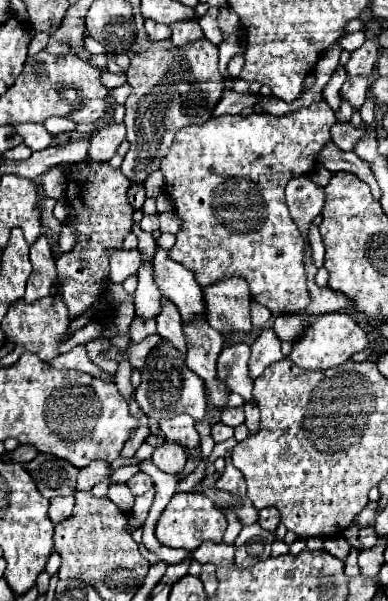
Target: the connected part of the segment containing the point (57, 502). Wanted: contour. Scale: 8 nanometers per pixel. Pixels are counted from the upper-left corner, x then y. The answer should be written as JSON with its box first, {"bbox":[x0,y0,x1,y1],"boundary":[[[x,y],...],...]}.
{"bbox":[49,495,75,523],"boundary":[[[69,495],[69,497],[57,497],[57,499],[51,499],[51,507],[49,507],[49,517],[53,523],[61,523],[63,519],[67,519],[73,511],[73,505],[75,505],[75,497]]]}

